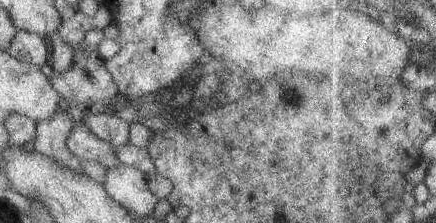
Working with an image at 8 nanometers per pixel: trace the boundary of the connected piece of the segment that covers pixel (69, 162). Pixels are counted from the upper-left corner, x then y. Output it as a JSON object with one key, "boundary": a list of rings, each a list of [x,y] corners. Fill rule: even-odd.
{"boundary":[[[64,106],[57,108],[50,119],[35,122],[33,149],[44,157],[54,159],[62,167],[68,167],[72,173],[82,175],[84,171],[78,163],[79,159],[76,159],[66,147],[66,137],[74,124]]]}

